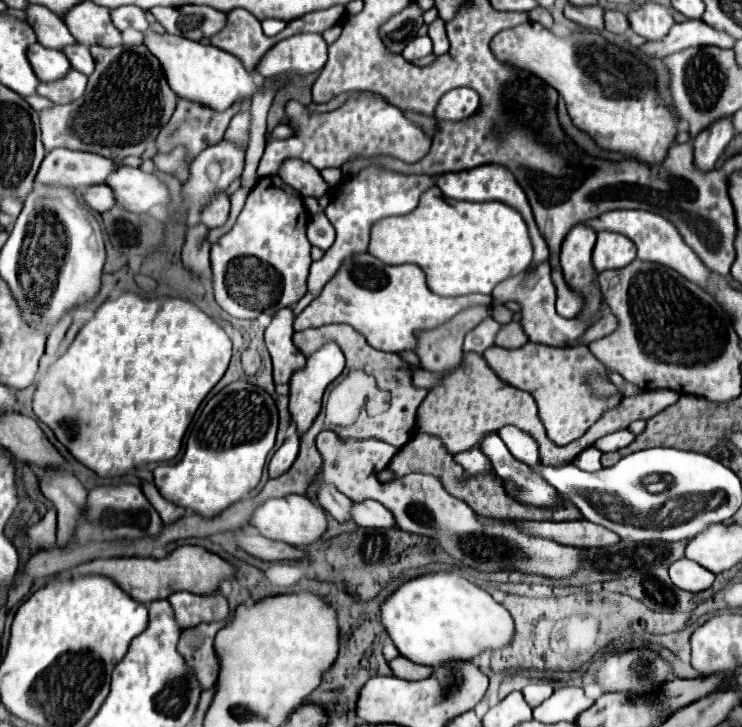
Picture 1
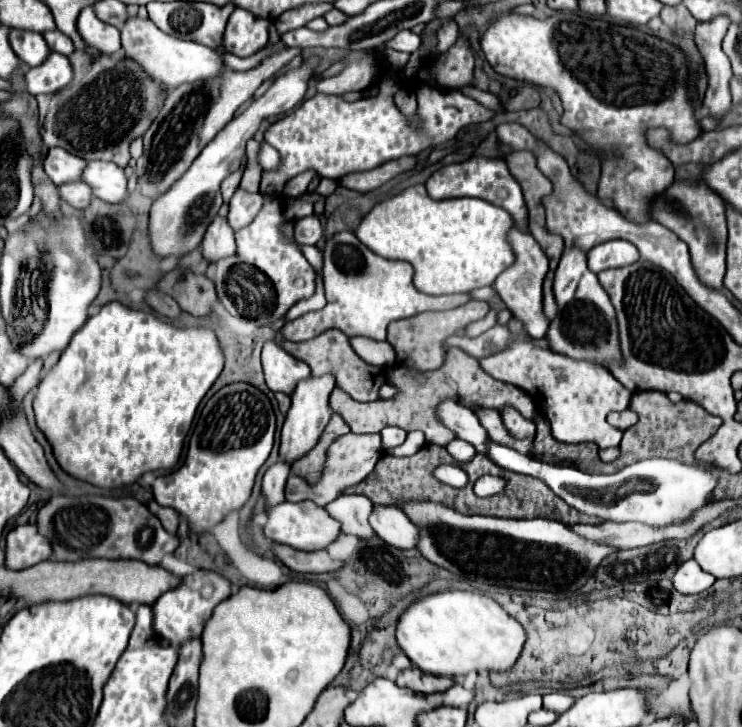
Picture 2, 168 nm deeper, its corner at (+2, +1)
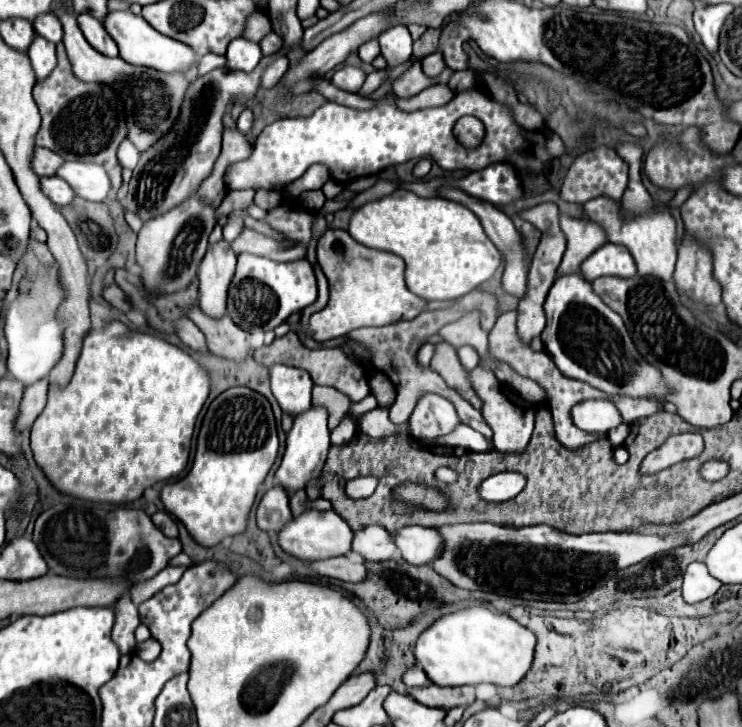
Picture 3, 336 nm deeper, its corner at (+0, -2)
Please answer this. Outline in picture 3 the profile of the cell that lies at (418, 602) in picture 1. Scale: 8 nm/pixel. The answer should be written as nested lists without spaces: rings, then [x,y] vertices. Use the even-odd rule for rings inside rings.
[[[484,605],[460,609],[440,617],[416,641],[416,663],[426,671],[428,679],[440,687],[462,687],[492,683],[510,687],[520,683],[532,667],[536,637],[530,629],[506,613],[492,611]]]

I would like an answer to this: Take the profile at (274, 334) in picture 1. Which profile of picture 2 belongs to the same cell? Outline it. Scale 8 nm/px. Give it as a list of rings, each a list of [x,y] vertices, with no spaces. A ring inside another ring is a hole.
[[[268,340],[262,348],[262,366],[266,384],[272,392],[292,394],[296,384],[310,376],[310,366],[302,360],[292,358],[278,340]]]

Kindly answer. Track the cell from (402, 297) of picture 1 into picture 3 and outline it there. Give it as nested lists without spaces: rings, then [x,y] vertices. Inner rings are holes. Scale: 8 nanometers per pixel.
[[[326,229],[318,237],[316,257],[330,283],[330,301],[322,311],[310,315],[304,333],[318,343],[344,337],[360,327],[384,327],[402,319],[414,319],[426,305],[426,301],[408,291],[404,283],[404,261],[398,255],[370,249],[354,241],[348,231]]]

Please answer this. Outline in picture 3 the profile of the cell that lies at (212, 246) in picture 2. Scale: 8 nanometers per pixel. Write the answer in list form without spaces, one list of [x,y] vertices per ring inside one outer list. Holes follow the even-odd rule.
[[[226,241],[210,247],[198,269],[198,305],[208,317],[226,315],[228,285],[236,271],[236,255]]]

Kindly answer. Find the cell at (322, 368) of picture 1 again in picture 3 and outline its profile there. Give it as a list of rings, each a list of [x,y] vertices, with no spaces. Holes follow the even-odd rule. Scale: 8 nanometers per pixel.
[[[310,407],[306,413],[294,419],[294,425],[286,437],[286,451],[280,467],[276,469],[276,481],[284,487],[286,493],[294,493],[296,489],[304,489],[312,477],[322,473],[330,449],[330,431],[328,431],[328,413],[322,407]]]

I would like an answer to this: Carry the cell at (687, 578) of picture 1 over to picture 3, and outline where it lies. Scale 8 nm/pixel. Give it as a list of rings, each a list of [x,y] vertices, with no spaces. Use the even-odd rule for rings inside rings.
[[[692,563],[692,565],[688,565],[686,575],[684,575],[682,597],[688,603],[700,603],[700,601],[716,595],[720,587],[722,587],[722,583],[708,573],[708,567],[704,563]]]

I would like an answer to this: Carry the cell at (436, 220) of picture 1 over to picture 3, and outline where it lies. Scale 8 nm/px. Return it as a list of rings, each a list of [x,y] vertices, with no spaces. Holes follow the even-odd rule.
[[[396,189],[392,195],[358,207],[350,217],[350,235],[366,247],[392,251],[406,263],[406,285],[424,301],[448,301],[488,281],[500,265],[500,251],[488,241],[478,217],[456,201],[418,197]]]

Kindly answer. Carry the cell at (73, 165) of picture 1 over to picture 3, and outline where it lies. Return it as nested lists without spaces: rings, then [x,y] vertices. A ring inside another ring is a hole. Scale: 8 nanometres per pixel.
[[[36,147],[36,153],[32,153],[32,169],[36,169],[36,173],[40,173],[40,177],[54,175],[62,163],[64,163],[64,159],[58,153],[52,153],[50,149]]]

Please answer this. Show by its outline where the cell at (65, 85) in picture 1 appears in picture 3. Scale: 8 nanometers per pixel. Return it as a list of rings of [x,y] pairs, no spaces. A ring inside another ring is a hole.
[[[36,35],[36,41],[32,41],[32,49],[28,49],[28,57],[32,61],[38,81],[48,77],[48,73],[56,67],[56,49],[50,41],[44,41],[44,37],[40,35]]]

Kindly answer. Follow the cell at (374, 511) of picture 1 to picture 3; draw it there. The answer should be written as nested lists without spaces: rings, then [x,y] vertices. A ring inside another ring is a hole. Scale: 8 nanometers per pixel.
[[[404,527],[396,535],[392,535],[394,543],[400,549],[400,555],[410,565],[432,565],[432,561],[440,555],[442,541],[438,529],[428,527]]]

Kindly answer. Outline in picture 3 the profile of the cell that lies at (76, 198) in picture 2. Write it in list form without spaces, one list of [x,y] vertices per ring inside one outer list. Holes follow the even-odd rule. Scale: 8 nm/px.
[[[40,177],[40,189],[44,189],[44,195],[56,205],[68,205],[72,197],[76,197],[60,177]]]

